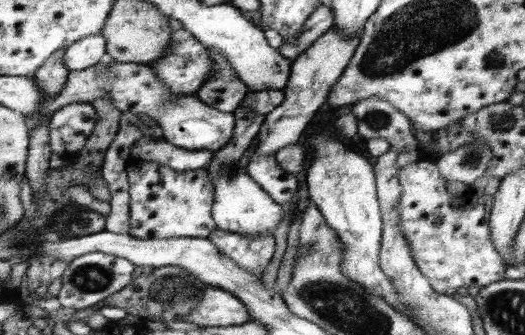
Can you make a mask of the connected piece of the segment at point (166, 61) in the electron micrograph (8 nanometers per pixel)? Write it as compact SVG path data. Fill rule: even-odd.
M183 29L172 31L168 51L159 60L147 64L147 66L156 72L157 80L161 80L165 84L169 94L175 94L175 96L179 96L179 94L197 96L199 88L205 86L205 80L211 76L210 72L214 71L214 64L209 58L207 48L190 32Z

